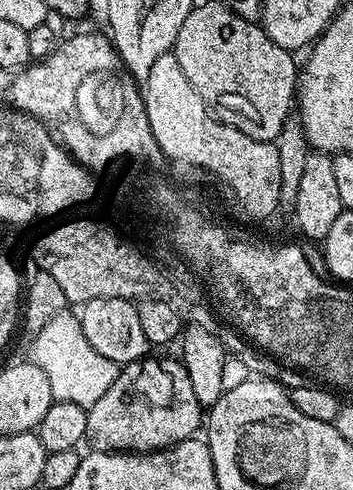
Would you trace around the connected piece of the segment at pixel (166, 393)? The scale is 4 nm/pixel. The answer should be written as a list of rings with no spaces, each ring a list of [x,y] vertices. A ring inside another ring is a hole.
[[[145,355],[138,361],[132,361],[123,366],[114,379],[110,391],[98,399],[87,409],[86,435],[84,441],[89,450],[97,453],[154,453],[161,449],[171,449],[180,441],[189,440],[196,428],[202,425],[202,407],[194,396],[194,386],[190,383],[190,375],[186,375],[183,360],[170,361],[166,357]]]

